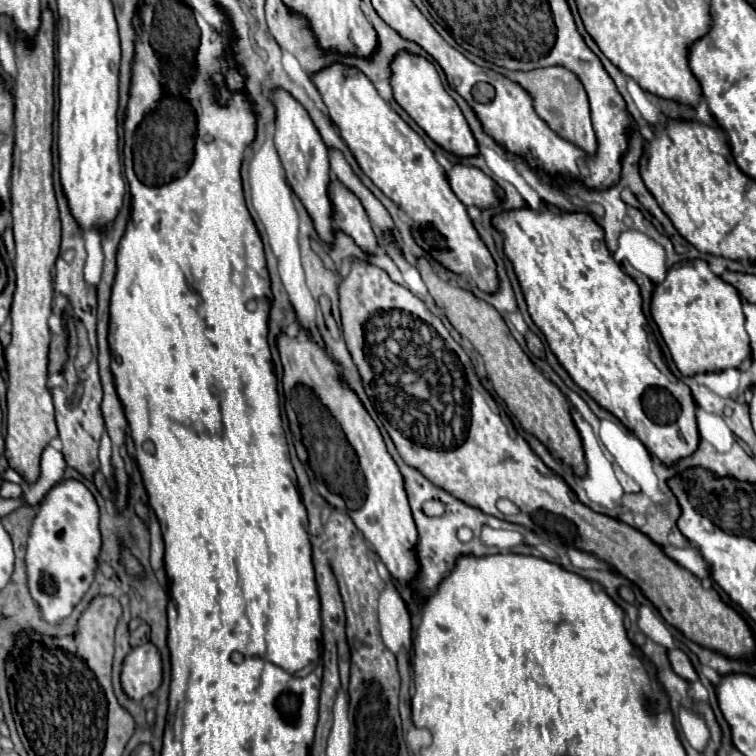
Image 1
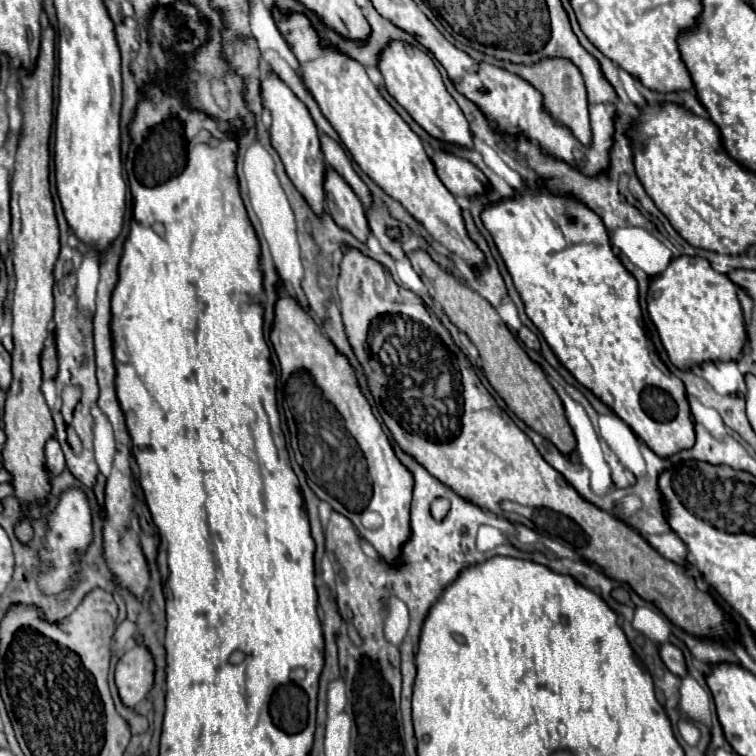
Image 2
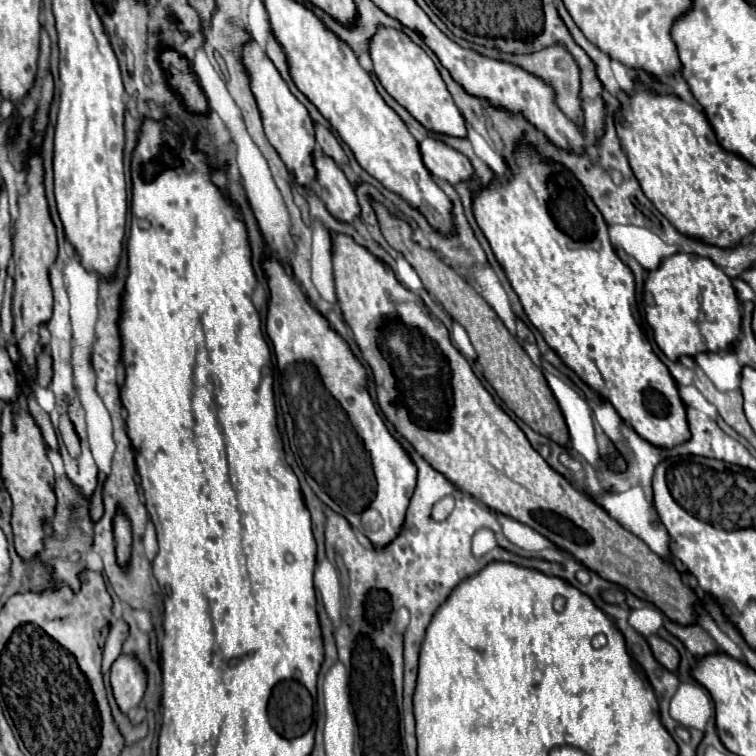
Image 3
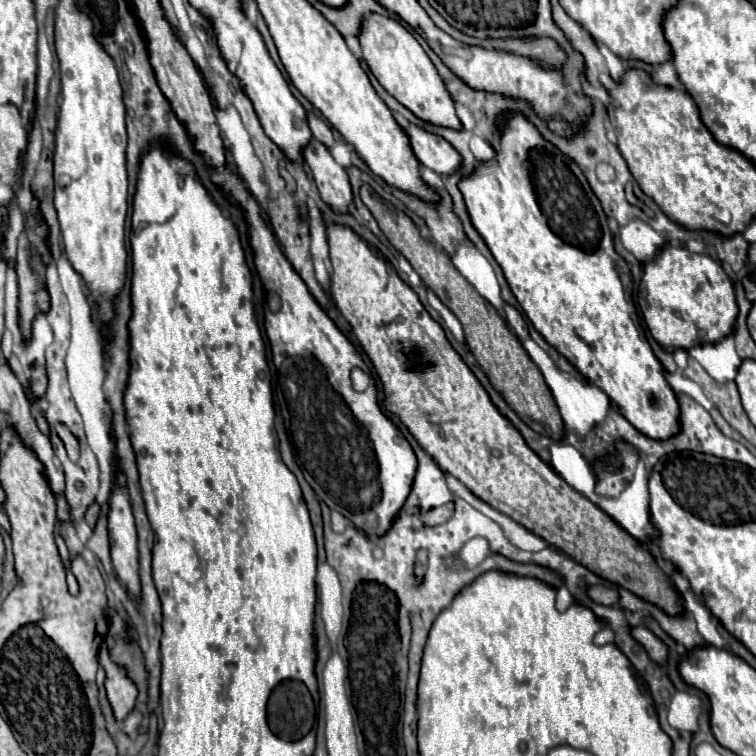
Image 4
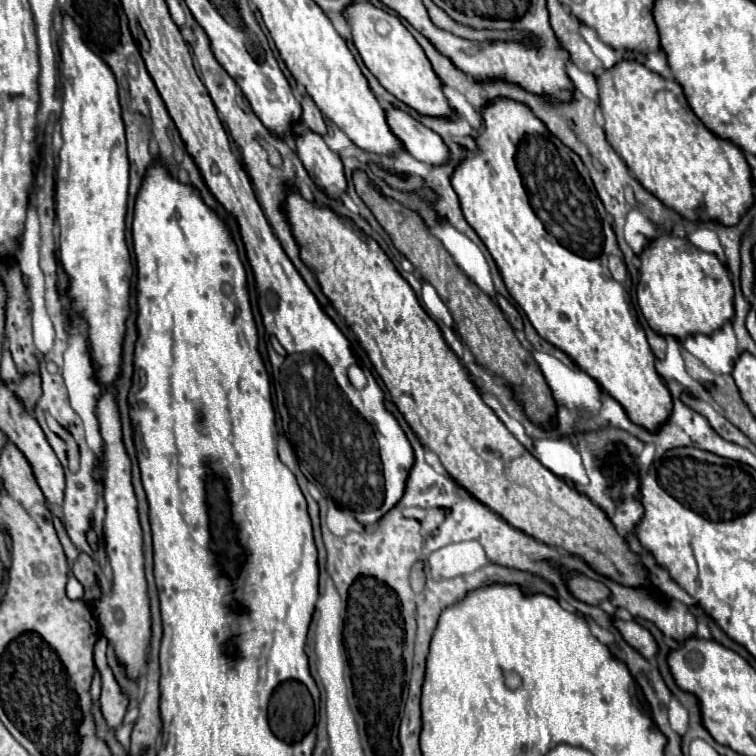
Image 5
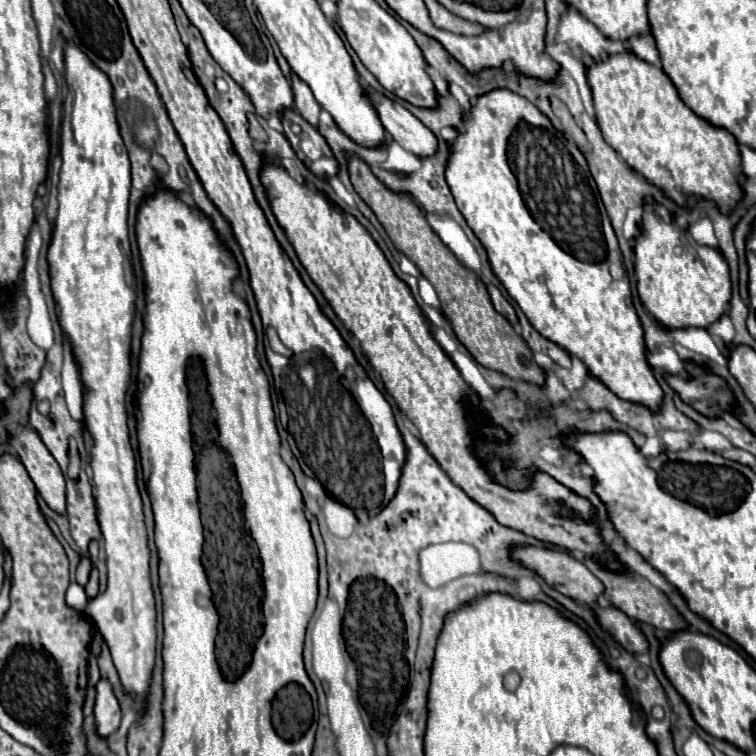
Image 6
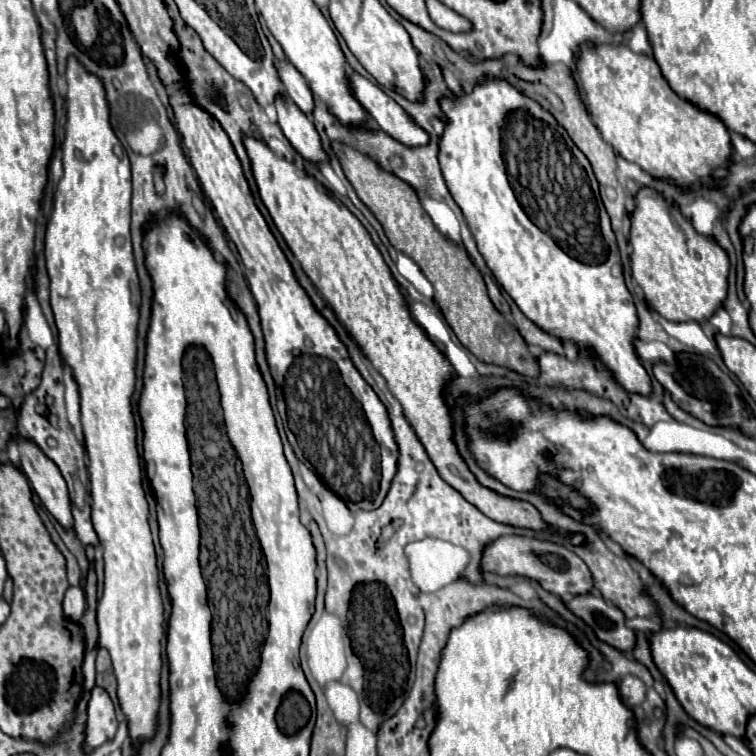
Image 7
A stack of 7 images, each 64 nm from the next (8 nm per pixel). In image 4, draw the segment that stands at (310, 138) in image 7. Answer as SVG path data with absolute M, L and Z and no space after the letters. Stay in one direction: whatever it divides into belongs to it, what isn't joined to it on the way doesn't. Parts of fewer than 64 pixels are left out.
M310 140L302 152L302 158L318 186L322 200L336 212L348 212L348 204L352 202L348 174L332 158L328 148L324 148L324 144L320 144L318 140Z

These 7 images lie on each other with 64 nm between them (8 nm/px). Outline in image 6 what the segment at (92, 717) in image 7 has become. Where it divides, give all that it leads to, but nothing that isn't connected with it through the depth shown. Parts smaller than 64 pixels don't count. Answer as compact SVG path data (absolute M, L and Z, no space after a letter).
M100 680L96 684L94 720L96 720L96 734L100 738L108 738L120 726L120 706L116 696L112 694L112 686L108 680Z

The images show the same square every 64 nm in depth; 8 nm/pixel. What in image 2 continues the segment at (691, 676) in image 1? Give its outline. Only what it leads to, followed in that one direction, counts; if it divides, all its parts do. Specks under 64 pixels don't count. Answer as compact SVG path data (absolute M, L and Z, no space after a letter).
M670 642L658 644L658 648L660 648L660 658L664 660L666 668L676 676L686 676L686 664L684 664L682 652L676 646L672 646Z

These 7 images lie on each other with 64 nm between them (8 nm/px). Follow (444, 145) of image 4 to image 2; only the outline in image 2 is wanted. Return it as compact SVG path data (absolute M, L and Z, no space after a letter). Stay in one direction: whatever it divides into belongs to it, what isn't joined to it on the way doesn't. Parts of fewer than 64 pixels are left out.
M436 150L434 154L430 154L430 160L436 168L438 178L452 194L468 198L484 190L486 176L472 162L444 150Z

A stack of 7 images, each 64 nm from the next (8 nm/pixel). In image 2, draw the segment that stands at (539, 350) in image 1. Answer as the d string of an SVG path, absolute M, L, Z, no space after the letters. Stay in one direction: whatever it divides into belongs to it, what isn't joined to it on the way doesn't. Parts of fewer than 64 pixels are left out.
M522 326L522 328L518 330L518 338L524 342L526 348L532 348L532 350L536 350L536 352L540 350L540 342L538 342L538 338L536 338L526 326Z

